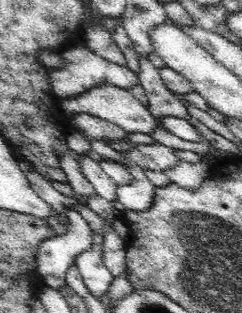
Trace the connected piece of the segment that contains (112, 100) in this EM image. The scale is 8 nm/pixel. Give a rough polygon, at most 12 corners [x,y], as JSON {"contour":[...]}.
{"contour":[[110,84],[59,106],[88,113],[127,133],[150,135],[157,120],[128,90]]}

